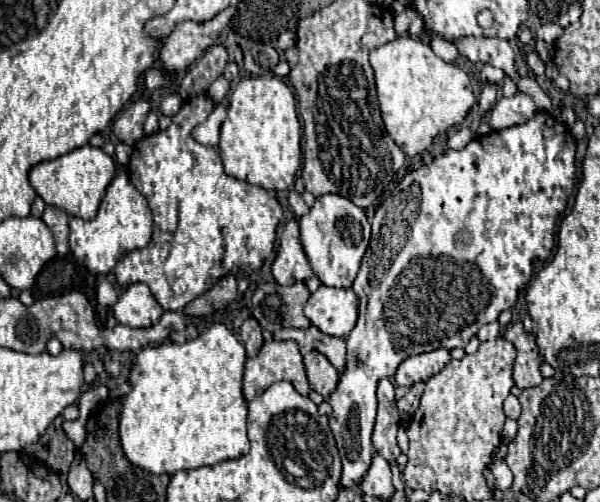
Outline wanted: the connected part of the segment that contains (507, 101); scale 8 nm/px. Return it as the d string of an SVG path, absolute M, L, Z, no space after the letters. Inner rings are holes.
M514 94L512 98L500 98L490 110L490 128L502 130L516 124L524 124L536 114L536 104L528 94Z

